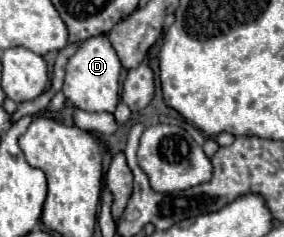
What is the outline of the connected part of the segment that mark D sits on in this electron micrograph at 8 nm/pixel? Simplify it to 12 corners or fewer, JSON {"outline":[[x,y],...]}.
{"outline":[[107,36],[69,58],[63,94],[79,110],[115,112],[121,62]]}

